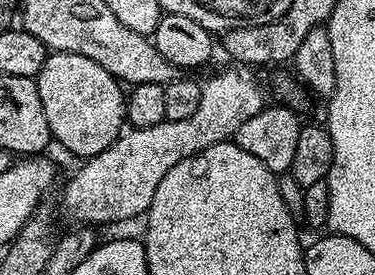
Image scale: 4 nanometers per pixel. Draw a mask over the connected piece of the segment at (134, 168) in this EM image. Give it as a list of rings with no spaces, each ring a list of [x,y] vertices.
[[[236,64],[230,67],[230,70],[219,71],[209,83],[206,81],[202,85],[203,100],[199,100],[199,108],[189,119],[164,121],[142,130],[126,129],[106,150],[99,152],[94,158],[84,159],[61,194],[60,213],[66,214],[73,224],[84,224],[94,228],[101,228],[104,222],[125,222],[128,218],[140,219],[148,215],[151,200],[155,200],[155,192],[163,181],[163,176],[167,176],[167,172],[171,172],[175,164],[203,152],[203,148],[211,148],[220,142],[230,141],[239,132],[239,124],[243,124],[243,120],[265,109],[267,99],[261,91],[260,84],[257,83],[256,76],[253,75],[256,73],[252,69]]]

